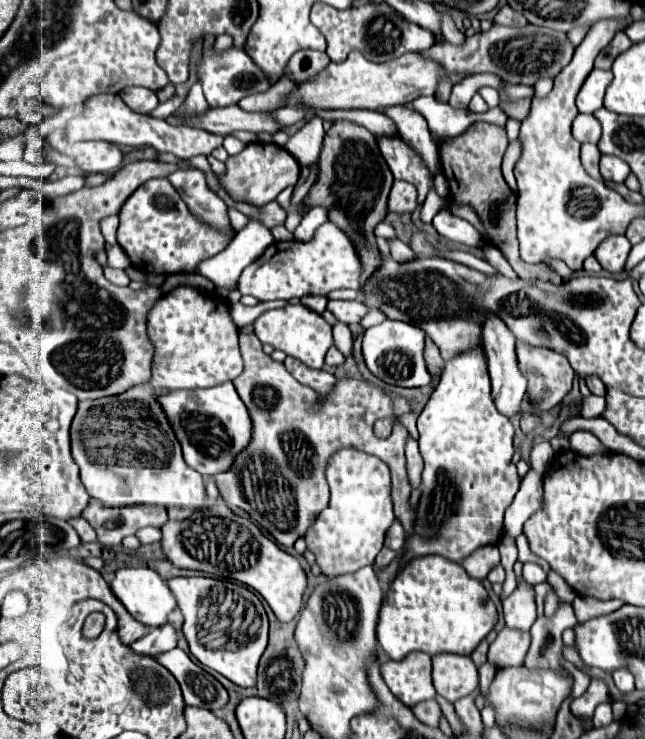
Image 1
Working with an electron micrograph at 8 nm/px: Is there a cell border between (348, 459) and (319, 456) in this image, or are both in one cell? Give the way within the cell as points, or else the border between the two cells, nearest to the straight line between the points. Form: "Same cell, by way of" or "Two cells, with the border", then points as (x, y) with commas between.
Two cells, with the border (328, 485), (326, 467), (331, 456), (339, 450), (354, 448), (376, 457)

